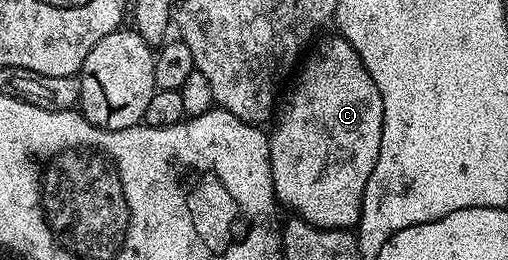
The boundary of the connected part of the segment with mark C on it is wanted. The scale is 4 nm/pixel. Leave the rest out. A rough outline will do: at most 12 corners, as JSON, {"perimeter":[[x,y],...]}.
{"perimeter":[[317,40],[268,150],[277,202],[359,226],[382,95]]}

